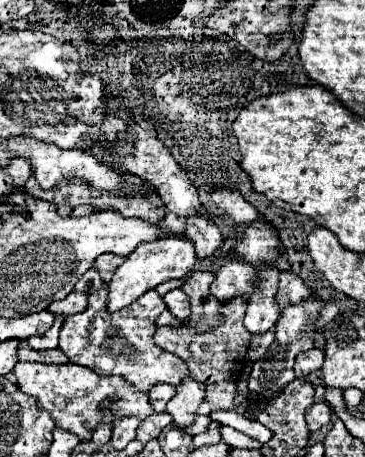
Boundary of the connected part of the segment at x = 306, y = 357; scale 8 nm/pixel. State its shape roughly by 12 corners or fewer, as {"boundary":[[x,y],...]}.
{"boundary":[[319,348],[295,358],[295,374],[307,376],[321,370],[325,354]]}

